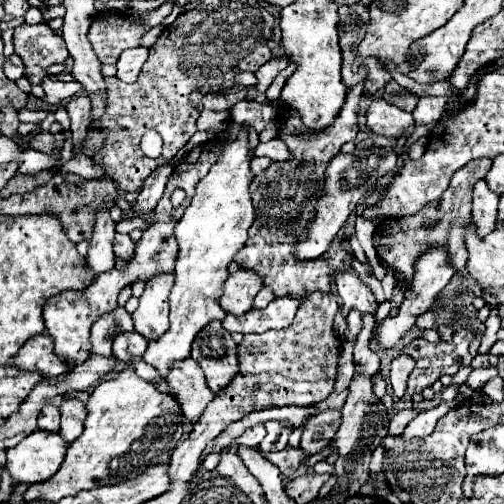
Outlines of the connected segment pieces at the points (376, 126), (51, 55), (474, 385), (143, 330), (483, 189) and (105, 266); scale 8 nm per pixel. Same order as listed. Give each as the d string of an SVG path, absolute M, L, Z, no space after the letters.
M372 98L366 114L366 124L374 134L388 138L410 138L414 132L414 116L386 102L384 98Z
M22 24L14 28L14 50L26 66L26 78L30 84L40 84L48 66L62 64L68 58L62 36L46 24Z
M476 368L470 372L466 384L470 386L470 390L480 390L492 376L496 376L498 370L496 368Z
M173 273L154 276L146 282L146 290L140 296L140 306L132 314L136 332L148 342L158 340L168 330L168 294L172 290Z
M484 180L474 186L472 216L474 216L474 226L476 226L480 238L484 238L486 234L490 234L496 228L498 194L494 194Z
M98 210L96 220L94 220L94 234L90 240L90 252L88 252L88 266L94 274L102 274L114 268L114 252L112 252L112 242L114 242L114 220L110 218L108 210Z

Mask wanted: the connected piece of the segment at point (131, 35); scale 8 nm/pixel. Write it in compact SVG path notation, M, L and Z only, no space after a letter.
M102 12L94 18L88 38L102 64L116 64L126 48L136 48L142 36L150 30L146 24L136 24L126 14Z

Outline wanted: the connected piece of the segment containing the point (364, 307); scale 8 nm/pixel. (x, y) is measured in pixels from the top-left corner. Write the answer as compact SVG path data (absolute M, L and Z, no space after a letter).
M336 270L334 272L336 288L342 298L342 314L348 316L350 310L358 310L362 314L376 312L378 304L374 300L372 290L360 280L354 270Z

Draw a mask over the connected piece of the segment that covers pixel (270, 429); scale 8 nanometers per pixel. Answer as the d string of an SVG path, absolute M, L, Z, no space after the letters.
M270 420L264 424L266 426L266 436L262 440L262 444L258 446L260 452L278 452L278 450L284 450L288 446L288 436L290 436L290 428L282 426L280 422L276 420Z

